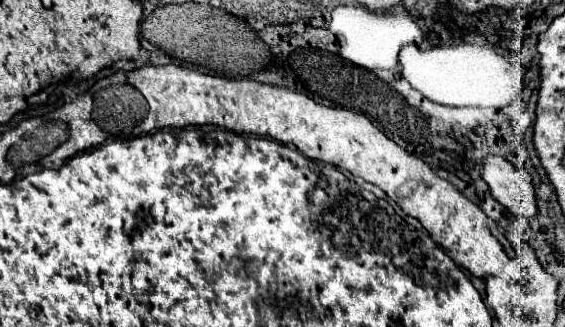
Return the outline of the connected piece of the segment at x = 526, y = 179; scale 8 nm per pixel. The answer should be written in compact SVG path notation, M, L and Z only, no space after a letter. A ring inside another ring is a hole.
M487 155L483 159L481 177L489 185L491 195L511 213L525 219L531 219L537 213L535 191L527 171L517 171L507 159L499 155Z

